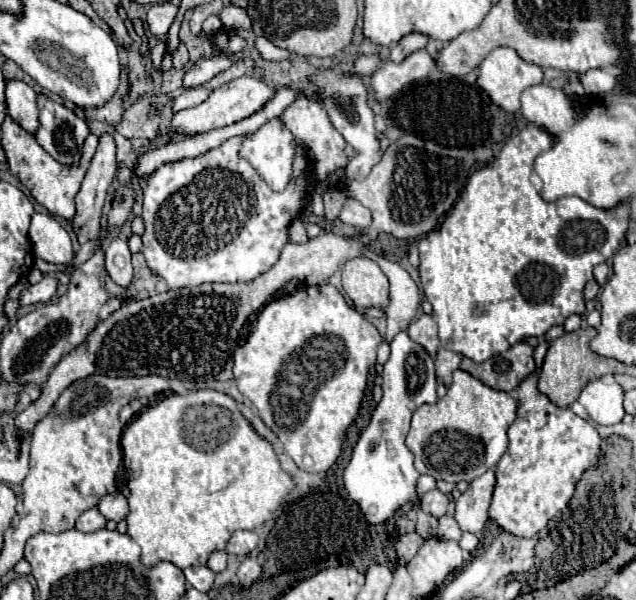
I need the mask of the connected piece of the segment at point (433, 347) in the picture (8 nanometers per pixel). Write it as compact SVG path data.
M421 315L417 321L413 321L407 329L407 335L421 345L431 357L437 353L439 349L439 337L437 337L437 323L433 321L431 315Z

